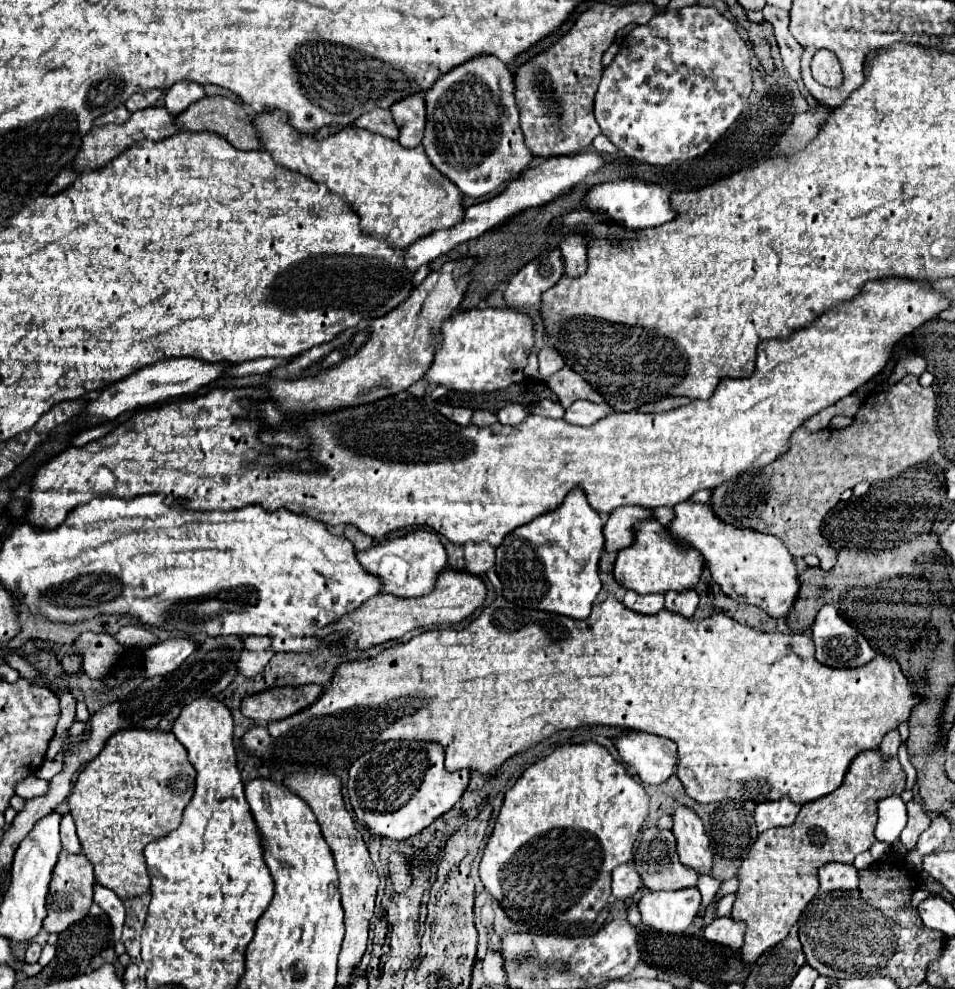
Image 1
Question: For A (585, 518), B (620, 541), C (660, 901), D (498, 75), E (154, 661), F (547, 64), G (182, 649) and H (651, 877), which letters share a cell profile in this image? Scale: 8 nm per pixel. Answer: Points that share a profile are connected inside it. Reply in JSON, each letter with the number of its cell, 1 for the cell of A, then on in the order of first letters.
{"A":1,"B":2,"C":3,"D":4,"E":5,"F":6,"G":5,"H":7}

